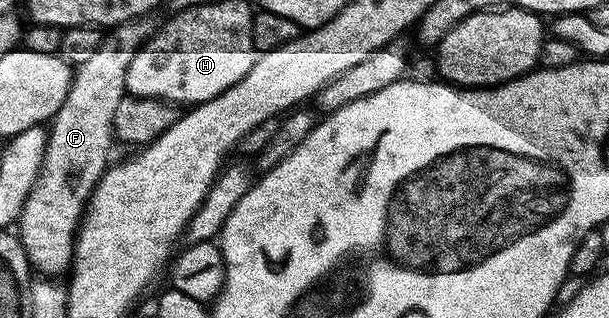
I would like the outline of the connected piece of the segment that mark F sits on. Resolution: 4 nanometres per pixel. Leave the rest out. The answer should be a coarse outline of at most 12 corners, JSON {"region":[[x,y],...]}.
{"region":[[122,22],[74,70],[16,223],[30,265],[62,276],[108,169],[128,64]]}

